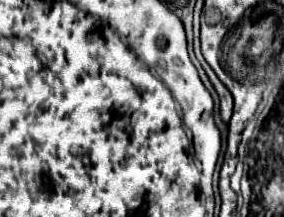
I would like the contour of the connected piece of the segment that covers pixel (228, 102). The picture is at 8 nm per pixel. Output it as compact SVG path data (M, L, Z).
M198 59L198 61L202 63L202 67L204 67L206 75L210 77L210 81L212 81L214 89L216 89L216 91L218 91L218 95L220 95L220 115L222 115L222 121L224 121L224 123L228 123L228 121L230 121L230 115L232 115L232 95L230 95L230 91L222 85L222 81L216 77L216 73L210 69L210 65L208 65L204 59Z

